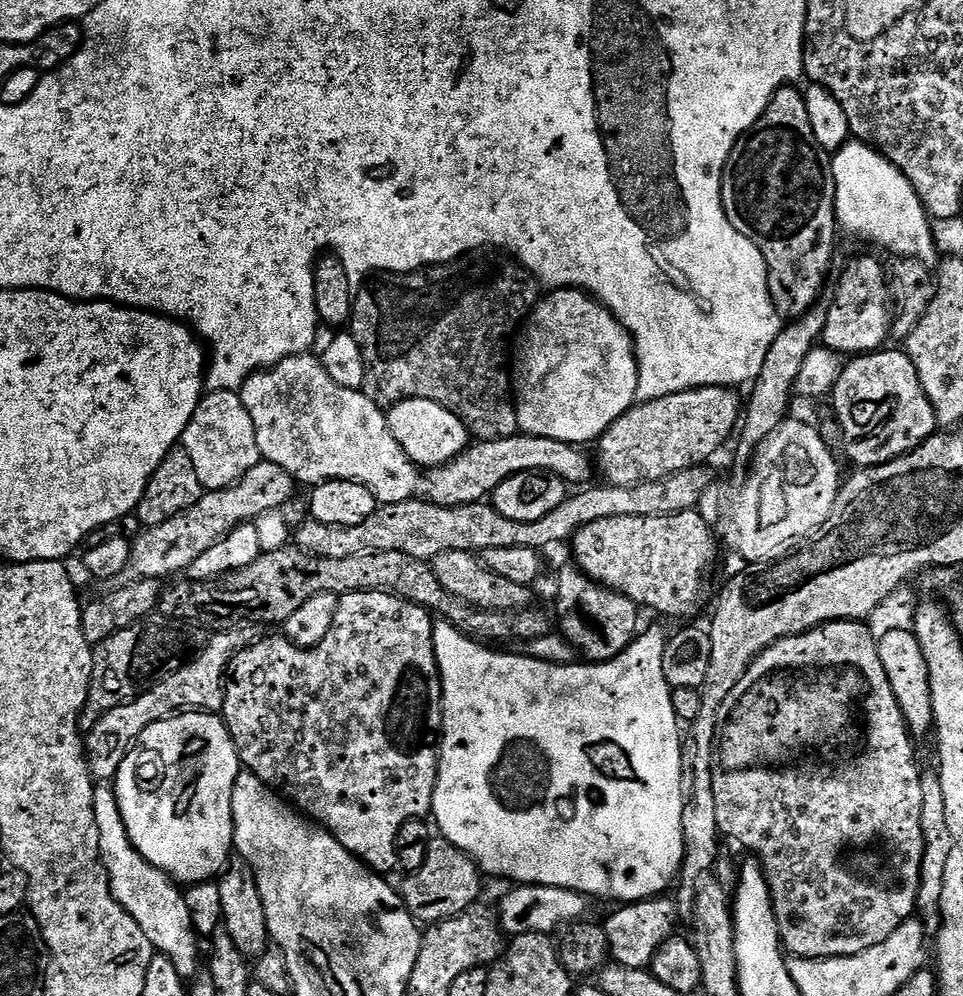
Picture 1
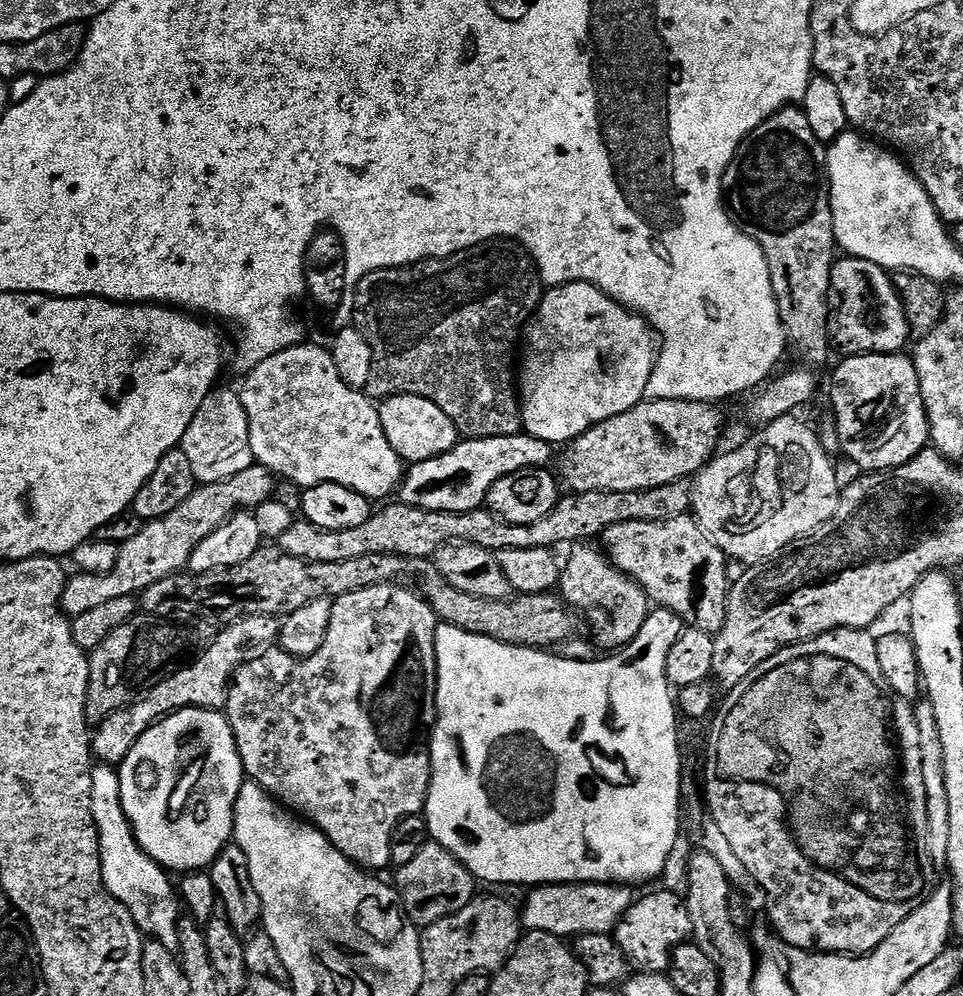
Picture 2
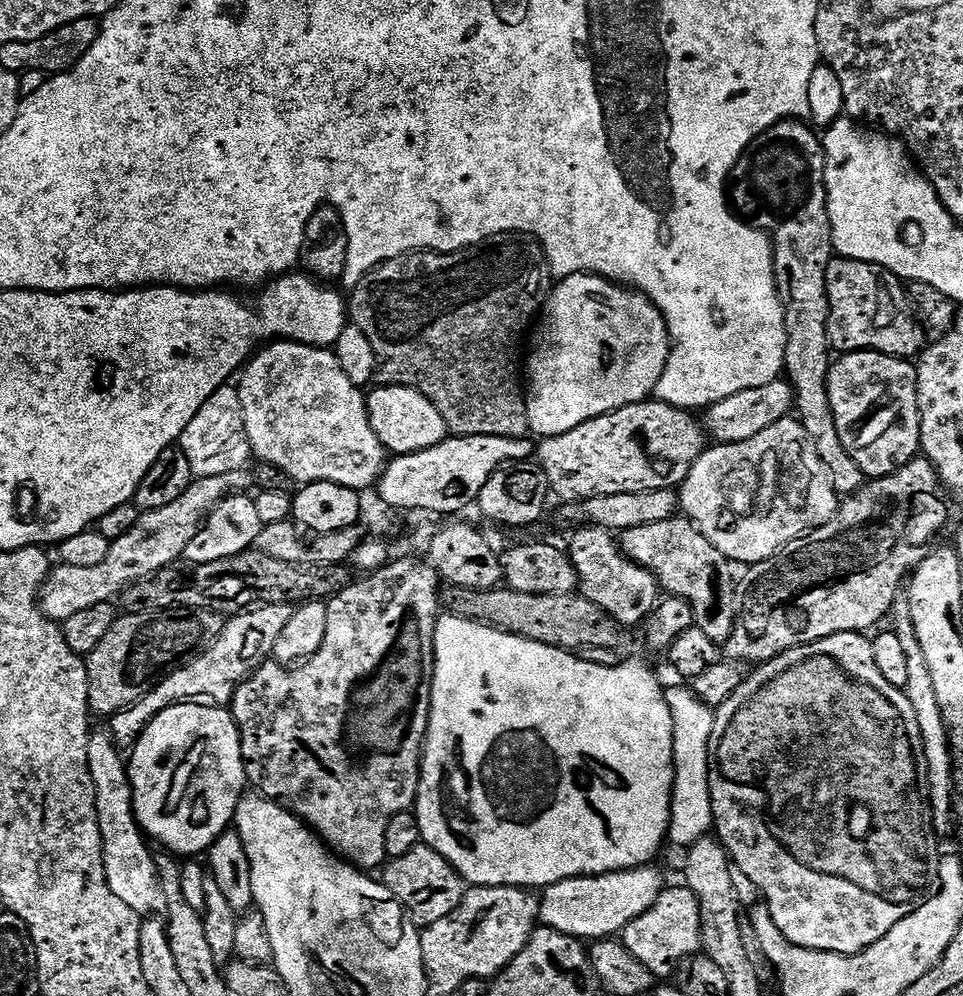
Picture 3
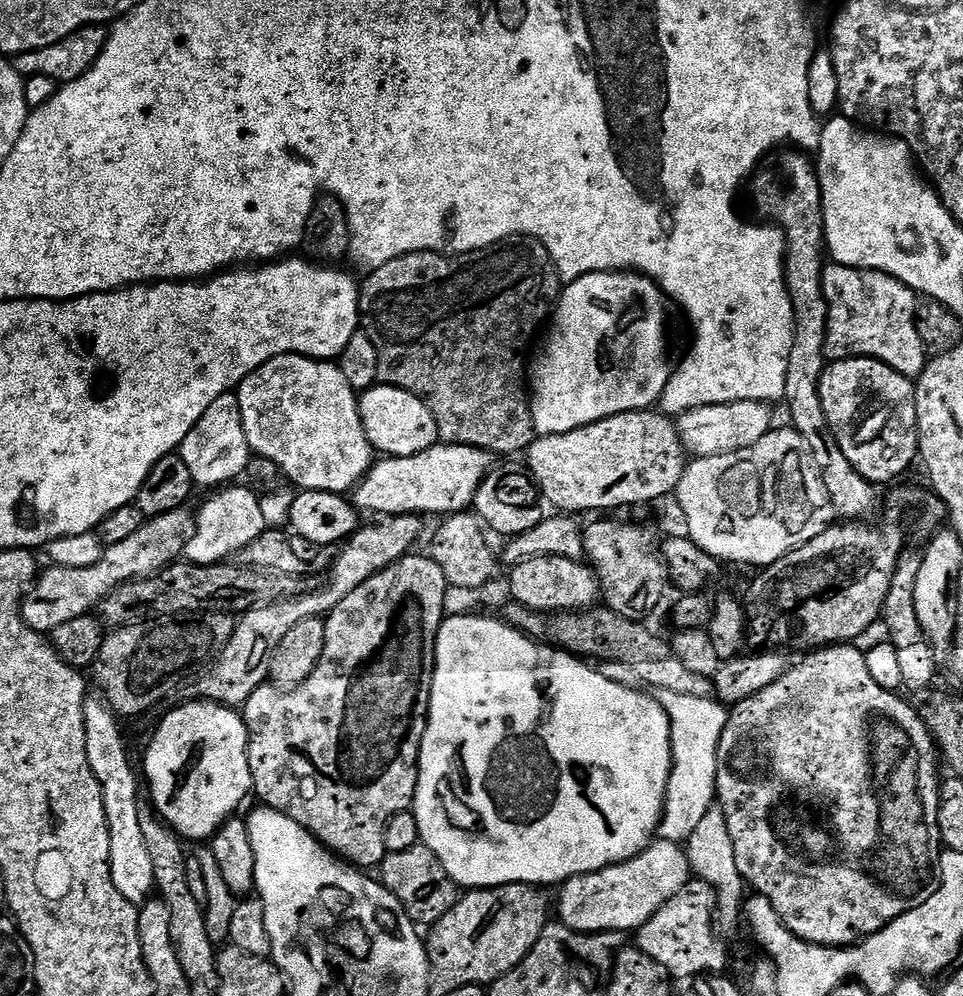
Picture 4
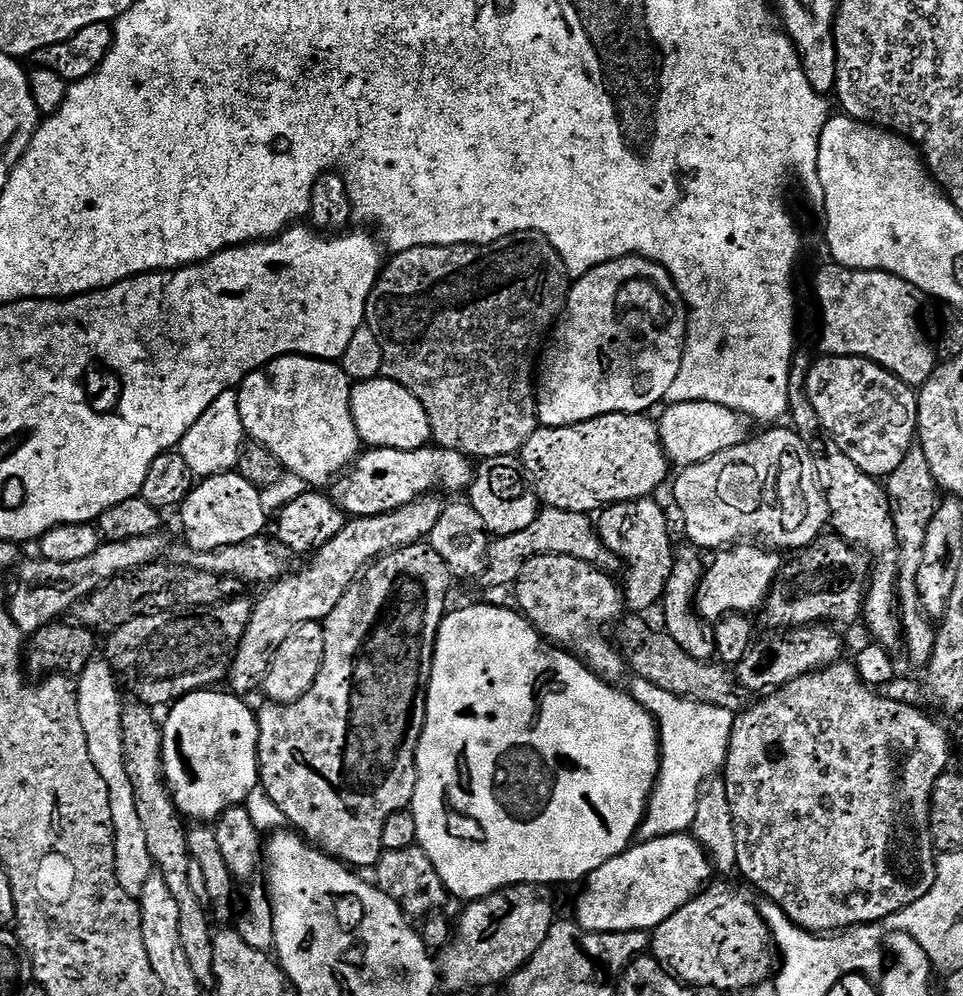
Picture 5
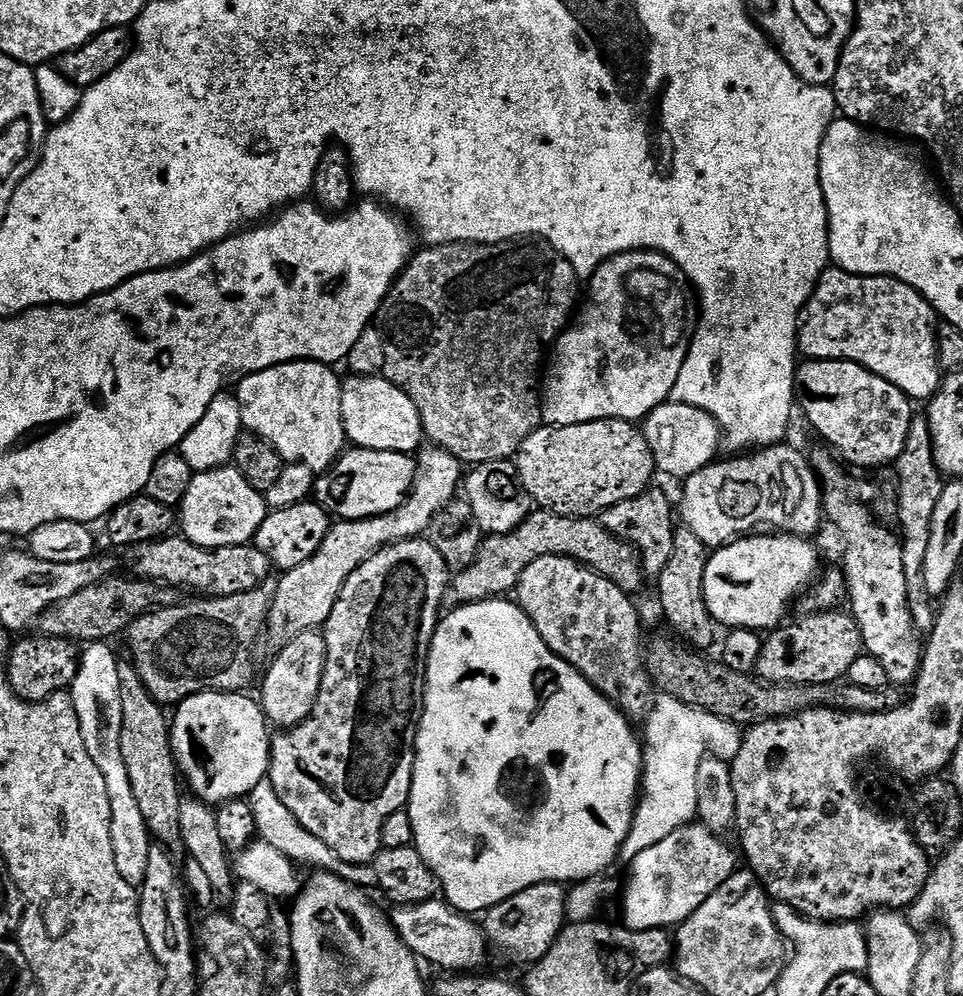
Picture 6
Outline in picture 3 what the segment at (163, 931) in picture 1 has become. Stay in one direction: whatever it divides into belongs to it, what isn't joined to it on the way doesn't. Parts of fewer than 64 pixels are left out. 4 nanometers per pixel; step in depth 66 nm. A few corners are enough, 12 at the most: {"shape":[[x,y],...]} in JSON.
{"shape":[[91,733],[88,765],[110,890],[167,913],[121,749]]}

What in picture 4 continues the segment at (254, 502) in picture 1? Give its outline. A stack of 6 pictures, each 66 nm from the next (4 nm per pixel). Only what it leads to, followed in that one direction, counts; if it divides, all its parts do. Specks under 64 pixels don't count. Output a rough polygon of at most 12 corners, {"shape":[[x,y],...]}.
{"shape":[[185,506],[145,519],[94,566],[48,566],[24,621],[51,634],[119,584],[163,572],[196,533]]}

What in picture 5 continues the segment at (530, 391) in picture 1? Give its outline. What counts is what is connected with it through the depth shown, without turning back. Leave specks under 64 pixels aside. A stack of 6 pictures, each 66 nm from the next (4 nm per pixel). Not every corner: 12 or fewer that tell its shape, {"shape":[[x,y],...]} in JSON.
{"shape":[[645,256],[569,287],[538,364],[561,428],[647,413],[690,316]]}

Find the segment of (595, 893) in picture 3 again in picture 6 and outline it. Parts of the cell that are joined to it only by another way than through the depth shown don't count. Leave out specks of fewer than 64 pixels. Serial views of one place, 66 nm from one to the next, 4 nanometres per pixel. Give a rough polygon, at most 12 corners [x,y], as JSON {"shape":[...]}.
{"shape":[[693,822],[630,862],[623,927],[672,930],[737,871]]}

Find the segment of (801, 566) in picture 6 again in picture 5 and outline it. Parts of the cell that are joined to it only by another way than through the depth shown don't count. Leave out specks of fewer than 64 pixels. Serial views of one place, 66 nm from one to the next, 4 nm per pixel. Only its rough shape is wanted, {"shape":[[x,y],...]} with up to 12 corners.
{"shape":[[724,550],[694,607],[705,620],[752,614],[777,583],[775,551]]}

